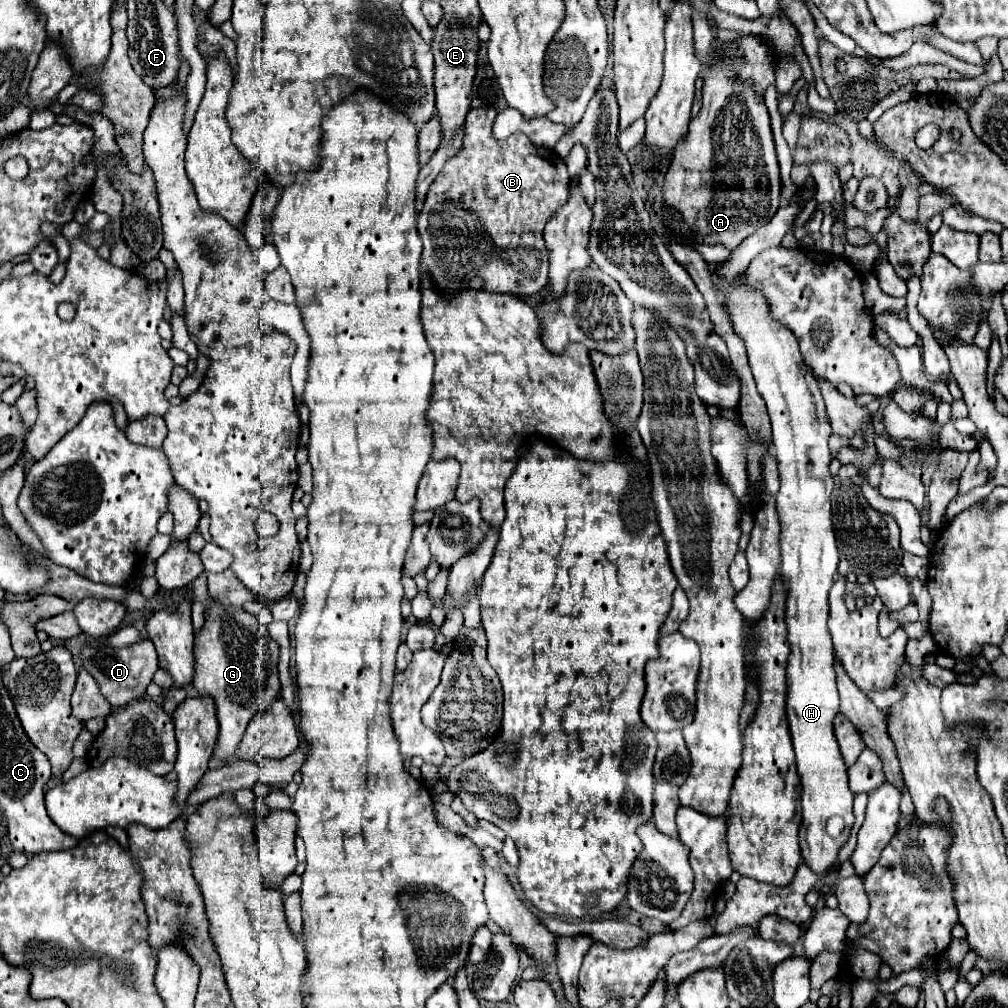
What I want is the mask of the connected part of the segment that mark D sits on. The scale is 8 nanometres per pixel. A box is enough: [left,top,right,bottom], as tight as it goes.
[79,639,159,707]

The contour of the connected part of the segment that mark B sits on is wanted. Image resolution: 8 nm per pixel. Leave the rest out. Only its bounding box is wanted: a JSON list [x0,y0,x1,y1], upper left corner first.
[417,109,571,297]

